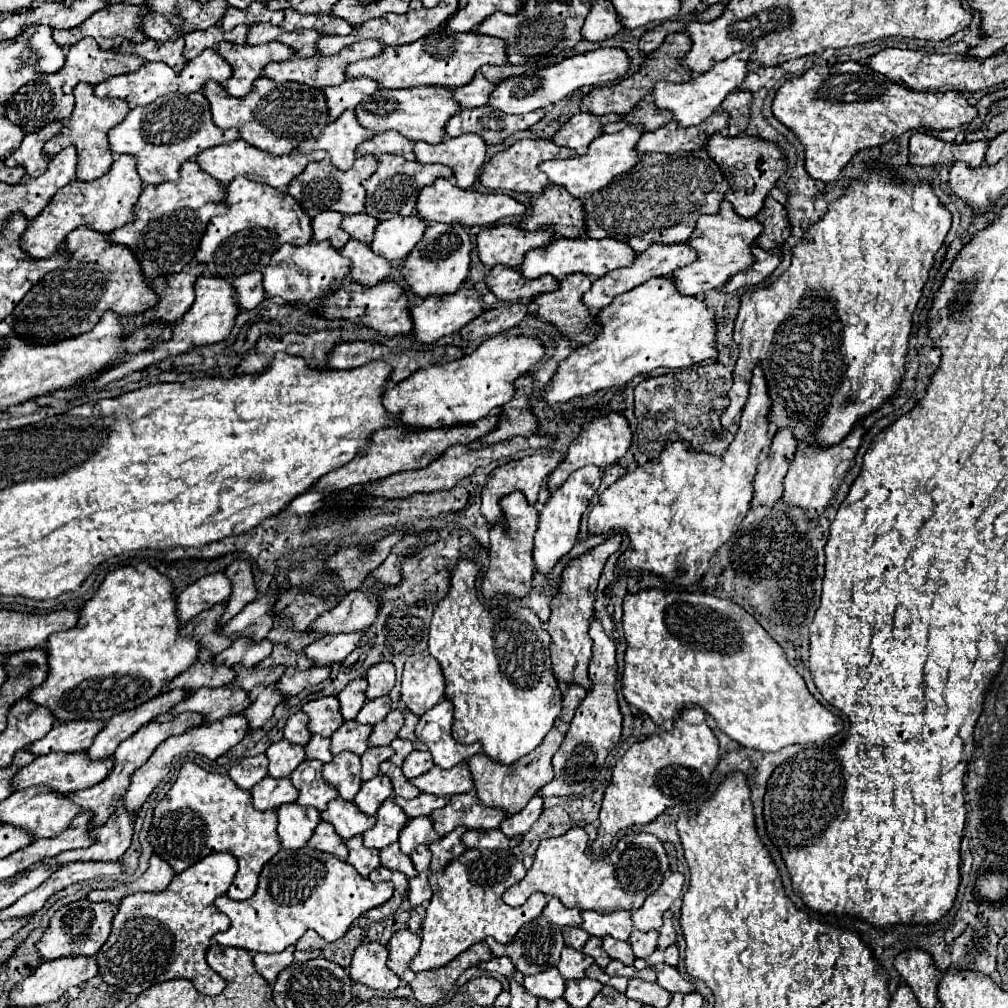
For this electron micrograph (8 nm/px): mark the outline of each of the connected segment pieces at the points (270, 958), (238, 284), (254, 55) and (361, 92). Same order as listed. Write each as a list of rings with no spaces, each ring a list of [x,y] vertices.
[[[291,945],[291,947],[287,947],[287,949],[281,951],[281,953],[271,953],[271,955],[269,955],[269,953],[255,953],[253,963],[255,963],[257,973],[259,973],[267,983],[273,985],[275,979],[277,979],[277,973],[293,963],[293,951],[295,951],[295,947]]]
[[[261,271],[245,273],[245,275],[237,277],[233,281],[233,285],[237,289],[237,303],[241,305],[241,309],[255,309],[265,299],[263,273]]]
[[[219,43],[219,55],[233,67],[233,77],[223,83],[229,95],[243,97],[251,91],[255,79],[263,75],[263,69],[271,61],[287,61],[295,53],[285,43],[263,43],[257,47],[251,45],[233,45],[233,43]]]
[[[347,79],[337,87],[325,87],[323,93],[329,105],[329,121],[335,121],[343,111],[355,109],[363,99],[371,97],[379,89],[379,83],[373,79]]]

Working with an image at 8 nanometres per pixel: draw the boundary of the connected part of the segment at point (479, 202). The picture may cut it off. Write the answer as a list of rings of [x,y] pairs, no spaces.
[[[437,179],[433,185],[423,187],[417,199],[417,213],[425,221],[439,221],[439,223],[463,223],[467,227],[475,225],[493,225],[503,217],[509,215],[523,215],[527,209],[523,203],[515,201],[503,193],[479,193],[475,189],[459,189],[451,179]]]

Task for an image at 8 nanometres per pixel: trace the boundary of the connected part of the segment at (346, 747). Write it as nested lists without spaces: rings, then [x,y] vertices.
[[[345,721],[331,735],[331,753],[339,755],[343,751],[351,751],[355,755],[363,755],[367,751],[367,737],[371,733],[371,725],[359,725],[355,721]]]

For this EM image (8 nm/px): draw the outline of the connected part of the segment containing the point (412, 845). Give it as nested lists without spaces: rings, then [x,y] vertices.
[[[429,817],[409,819],[399,833],[399,845],[405,855],[411,855],[419,845],[429,845],[437,839],[439,835],[433,831],[433,823]]]

